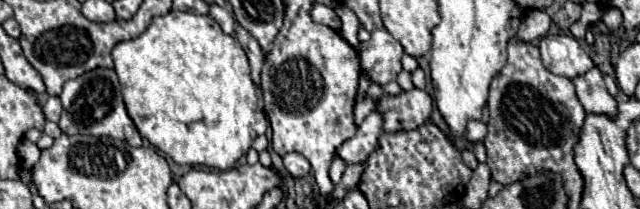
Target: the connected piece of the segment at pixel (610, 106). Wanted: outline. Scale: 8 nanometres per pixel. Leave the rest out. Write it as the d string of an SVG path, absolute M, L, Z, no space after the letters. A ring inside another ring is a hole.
M595 66L573 80L576 94L580 103L584 105L584 111L590 115L608 115L610 119L616 119L616 99L608 93L604 78L600 70Z

